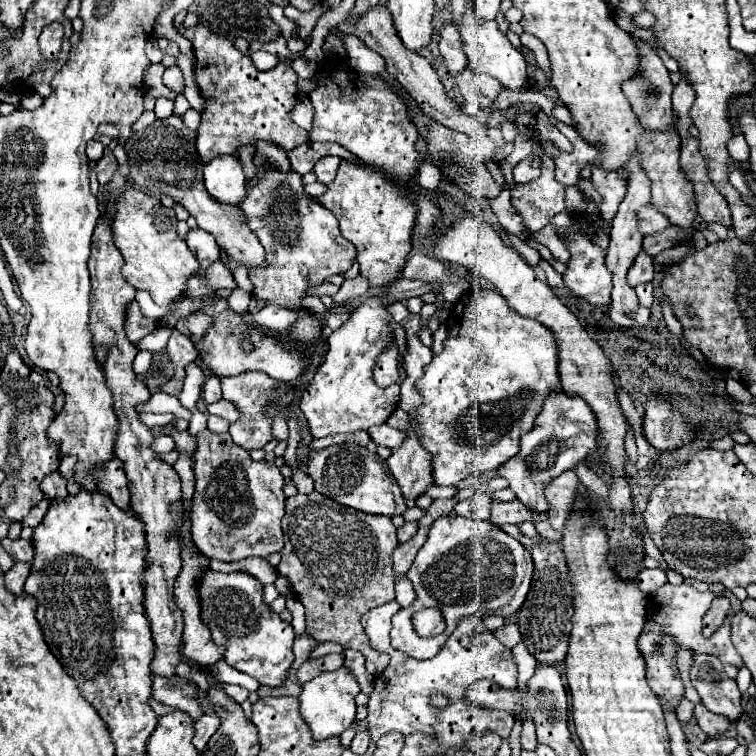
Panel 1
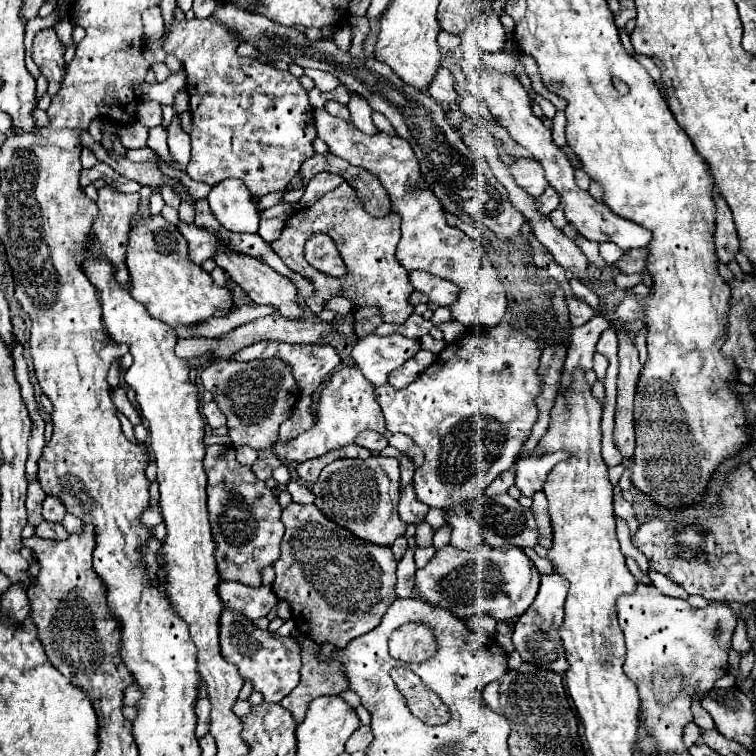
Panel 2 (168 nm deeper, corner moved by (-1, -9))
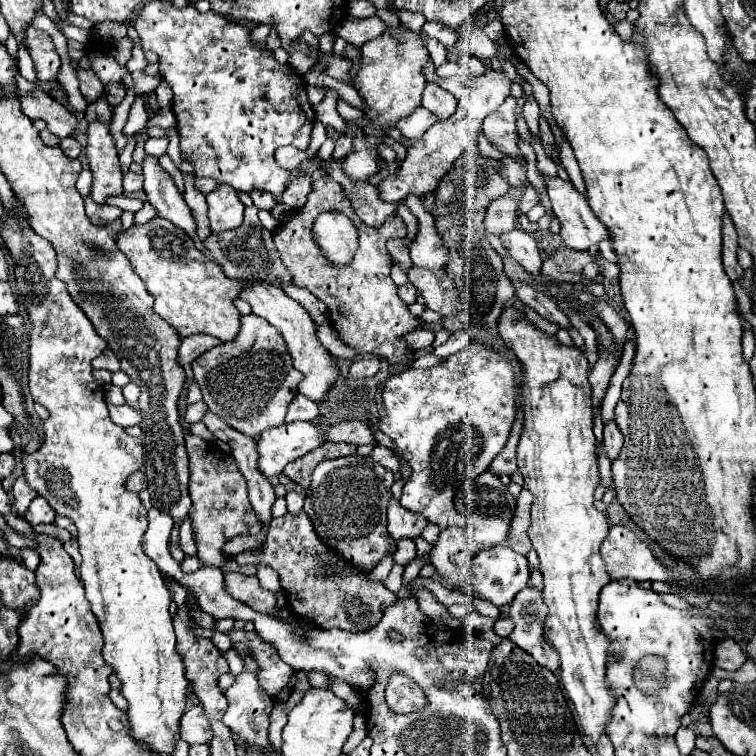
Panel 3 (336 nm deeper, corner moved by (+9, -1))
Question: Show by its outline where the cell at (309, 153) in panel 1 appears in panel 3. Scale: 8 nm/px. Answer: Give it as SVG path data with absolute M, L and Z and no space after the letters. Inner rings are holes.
M332 161L328 165L328 175L338 181L346 193L346 197L352 201L356 215L370 227L378 227L382 225L382 221L386 221L390 215L396 215L398 205L396 203L382 203L382 199L378 197L378 189L370 183L354 183L350 181L342 169L340 169L340 161Z

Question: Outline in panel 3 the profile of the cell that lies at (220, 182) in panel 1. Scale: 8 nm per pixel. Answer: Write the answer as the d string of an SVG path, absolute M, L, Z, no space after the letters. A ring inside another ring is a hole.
M218 185L218 189L206 195L206 199L210 209L208 217L212 233L222 233L242 225L244 205L240 203L238 193L230 185Z

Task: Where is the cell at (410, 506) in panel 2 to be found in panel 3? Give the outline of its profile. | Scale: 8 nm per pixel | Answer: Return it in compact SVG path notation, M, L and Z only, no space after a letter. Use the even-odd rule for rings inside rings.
M392 499L388 505L388 533L394 541L398 539L416 539L422 535L426 521L422 517L414 517L414 513L406 513L398 499Z

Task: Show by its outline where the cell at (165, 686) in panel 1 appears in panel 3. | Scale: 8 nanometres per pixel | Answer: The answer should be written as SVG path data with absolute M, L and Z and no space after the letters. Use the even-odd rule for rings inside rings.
M194 705L194 707L190 707L184 713L184 723L182 723L180 735L182 735L182 739L188 745L194 745L194 743L210 743L210 737L212 737L210 721L206 719L204 709L200 705Z

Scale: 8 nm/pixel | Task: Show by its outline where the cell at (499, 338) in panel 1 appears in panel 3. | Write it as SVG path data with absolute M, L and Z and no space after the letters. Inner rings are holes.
M474 341L460 353L444 359L440 367L408 369L386 379L382 391L386 417L380 419L380 431L394 441L394 449L402 459L406 459L412 471L406 481L400 505L416 515L422 515L428 523L438 525L440 531L448 527L466 527L466 519L454 509L454 491L468 477L478 477L478 473L486 471L506 445L512 423L516 419L514 397L516 381L508 359Z

